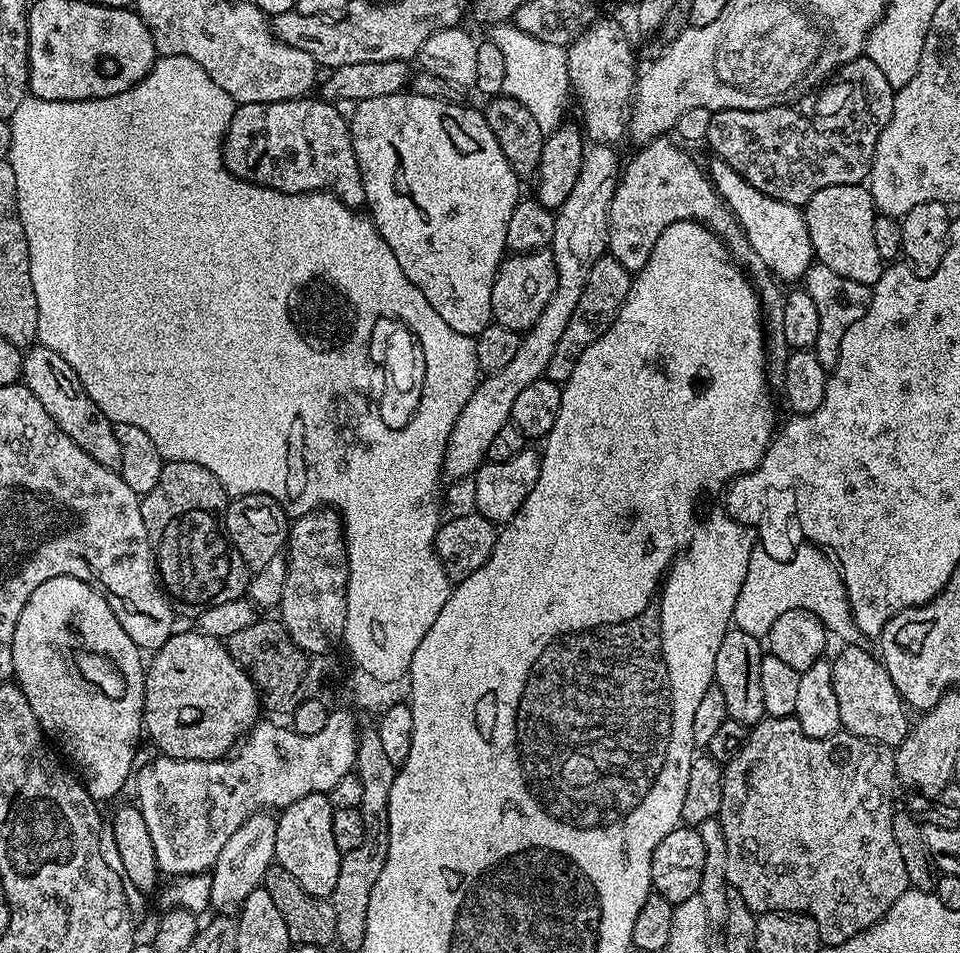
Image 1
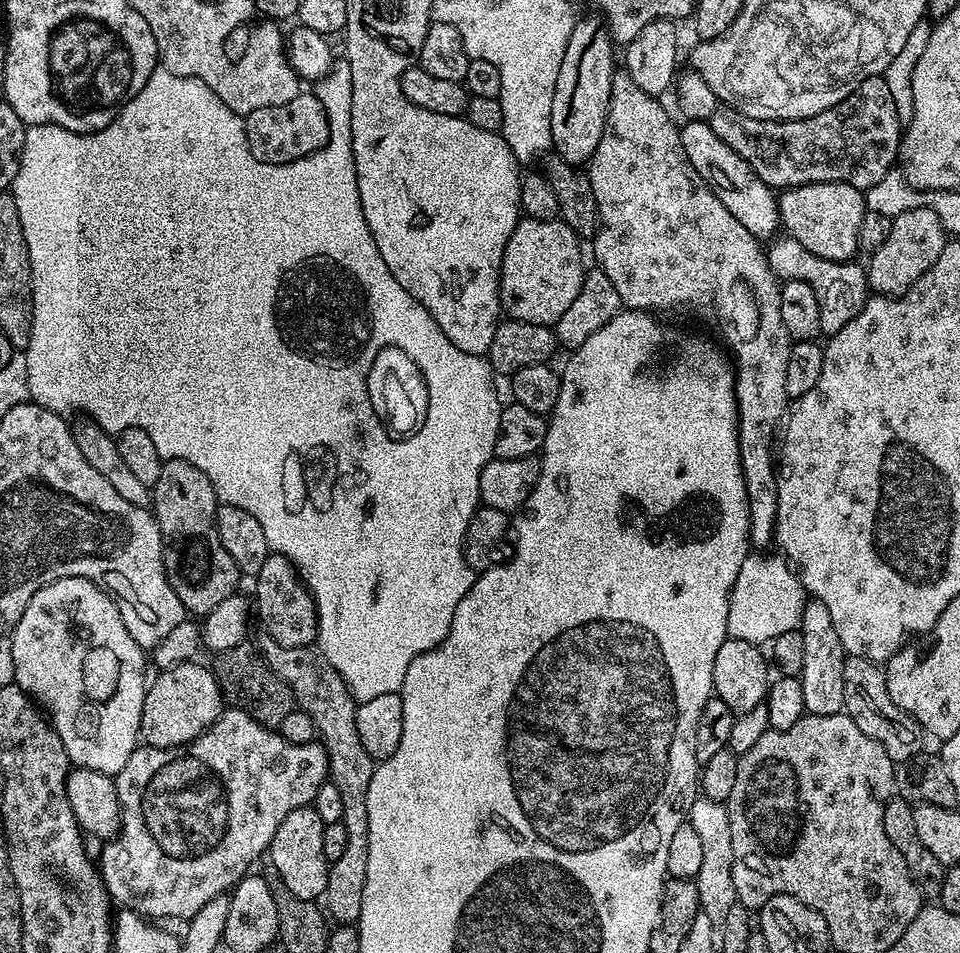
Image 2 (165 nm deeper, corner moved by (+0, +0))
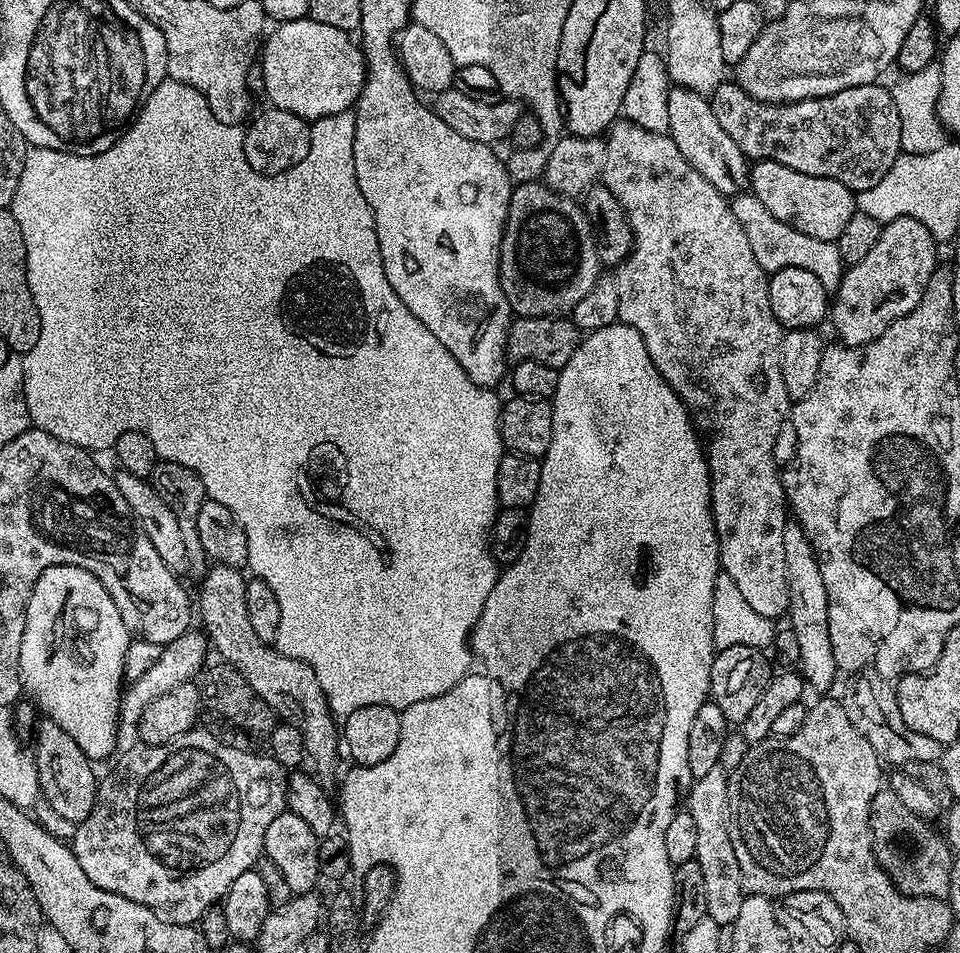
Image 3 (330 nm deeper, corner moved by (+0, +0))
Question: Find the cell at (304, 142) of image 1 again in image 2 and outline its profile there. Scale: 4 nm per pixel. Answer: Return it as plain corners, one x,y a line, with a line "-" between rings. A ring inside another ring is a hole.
301,91
282,106
266,106
244,116
250,154
264,163
284,164
318,151
328,141
328,119
322,102
311,91

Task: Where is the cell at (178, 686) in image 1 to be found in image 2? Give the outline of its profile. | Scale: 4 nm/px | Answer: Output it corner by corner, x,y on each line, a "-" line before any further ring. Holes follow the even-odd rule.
185,662
165,668
159,673
156,681
147,685
144,694
144,705
142,706
142,722
140,723
140,740
150,748
173,748
179,744
190,742
202,735
207,728
220,716
222,711
222,697
220,687
215,676
207,667
204,668
200,662

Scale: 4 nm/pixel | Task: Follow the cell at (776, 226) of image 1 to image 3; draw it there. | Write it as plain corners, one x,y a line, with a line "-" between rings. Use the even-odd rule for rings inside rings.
675,86
668,89
668,109
670,110
670,126
667,135
671,136
678,150
682,150
682,158
706,178
725,197
731,198
749,191
748,173
750,161
738,150
738,142
722,130
718,118
714,118
712,102
708,96
698,94
694,90
686,90

